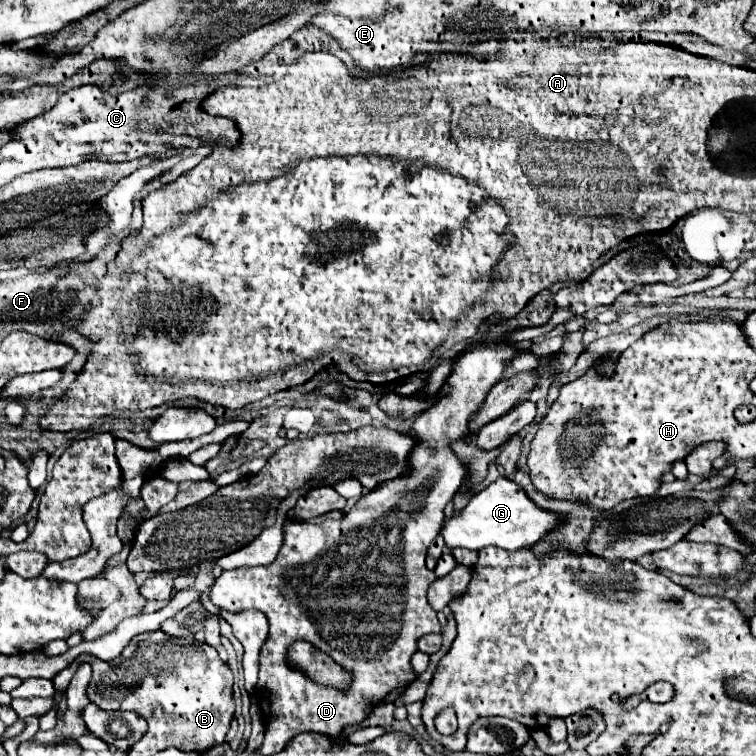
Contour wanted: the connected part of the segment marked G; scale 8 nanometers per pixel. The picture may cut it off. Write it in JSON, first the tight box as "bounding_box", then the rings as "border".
{"bounding_box":[440,476,558,550],"border":[[[500,476],[488,488],[474,494],[466,508],[454,512],[448,522],[442,524],[440,536],[444,538],[450,550],[468,548],[482,550],[486,546],[498,546],[504,550],[520,550],[530,548],[536,540],[540,540],[548,530],[552,530],[558,522],[558,514],[546,512],[532,504],[526,492],[512,480]]]}

